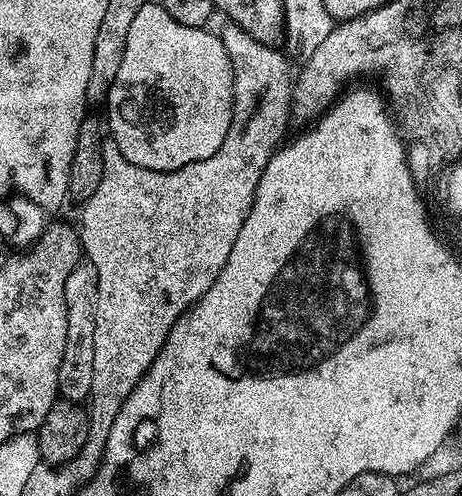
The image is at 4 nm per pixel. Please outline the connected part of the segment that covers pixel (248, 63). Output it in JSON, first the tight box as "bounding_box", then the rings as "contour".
{"bounding_box":[75,23,294,479],"contour":[[[226,23],[219,35],[223,50],[231,58],[233,67],[233,117],[231,130],[223,138],[223,146],[199,162],[191,162],[179,170],[156,172],[143,166],[135,166],[123,158],[119,146],[106,138],[103,150],[103,179],[95,194],[80,205],[81,247],[84,255],[97,268],[97,309],[95,310],[95,379],[91,382],[91,394],[87,401],[89,433],[83,450],[75,457],[81,476],[90,479],[101,465],[107,434],[111,434],[111,422],[123,406],[123,402],[145,377],[145,371],[155,362],[167,334],[178,318],[219,278],[227,258],[231,258],[231,246],[243,230],[243,222],[253,205],[259,178],[282,143],[281,135],[291,121],[293,107],[294,73],[289,73],[290,57],[280,47],[264,44],[238,24]]]}

